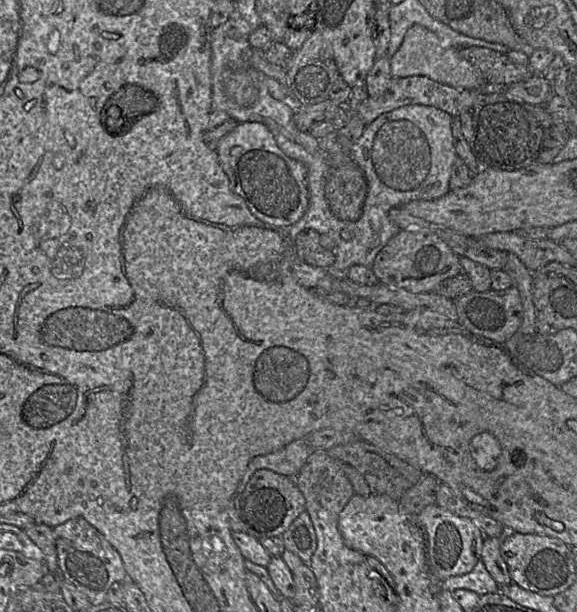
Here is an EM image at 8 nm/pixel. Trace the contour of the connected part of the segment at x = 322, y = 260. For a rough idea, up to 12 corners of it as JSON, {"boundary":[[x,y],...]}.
{"boundary":[[303,230],[294,241],[297,258],[328,269],[335,254],[320,244],[320,234]]}

